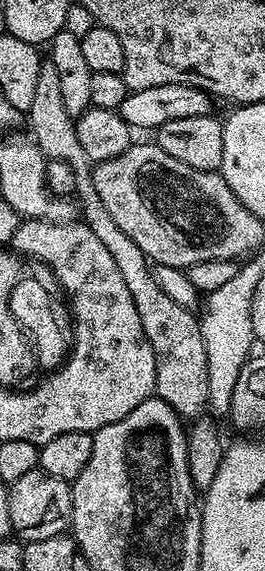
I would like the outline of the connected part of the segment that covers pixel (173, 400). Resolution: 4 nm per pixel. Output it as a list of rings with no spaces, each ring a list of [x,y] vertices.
[[[49,58],[43,59],[40,66],[40,75],[36,81],[36,94],[32,97],[32,106],[28,113],[28,124],[30,120],[30,128],[34,131],[32,139],[47,160],[66,160],[68,166],[72,166],[72,174],[76,174],[76,204],[80,209],[81,217],[92,230],[92,234],[96,234],[96,238],[100,238],[102,245],[108,249],[108,254],[112,254],[112,259],[115,260],[116,267],[120,269],[120,275],[124,277],[124,283],[132,294],[132,302],[136,302],[136,314],[140,314],[140,326],[144,326],[148,346],[152,346],[152,354],[156,358],[154,390],[157,399],[168,402],[168,406],[172,406],[174,413],[182,417],[183,421],[193,422],[207,411],[210,402],[210,395],[208,394],[208,354],[204,350],[204,334],[202,333],[199,317],[191,309],[172,302],[172,298],[168,298],[168,294],[164,294],[164,290],[160,290],[160,282],[156,282],[151,261],[146,259],[145,254],[140,250],[140,246],[136,246],[136,242],[132,242],[132,238],[128,238],[128,234],[124,234],[124,230],[120,230],[120,226],[116,226],[112,214],[108,214],[104,202],[100,199],[100,194],[96,194],[92,161],[88,158],[88,154],[84,154],[84,149],[80,147],[80,142],[76,139],[75,117],[68,114],[61,93],[62,89],[56,75],[56,66],[52,66]]]

